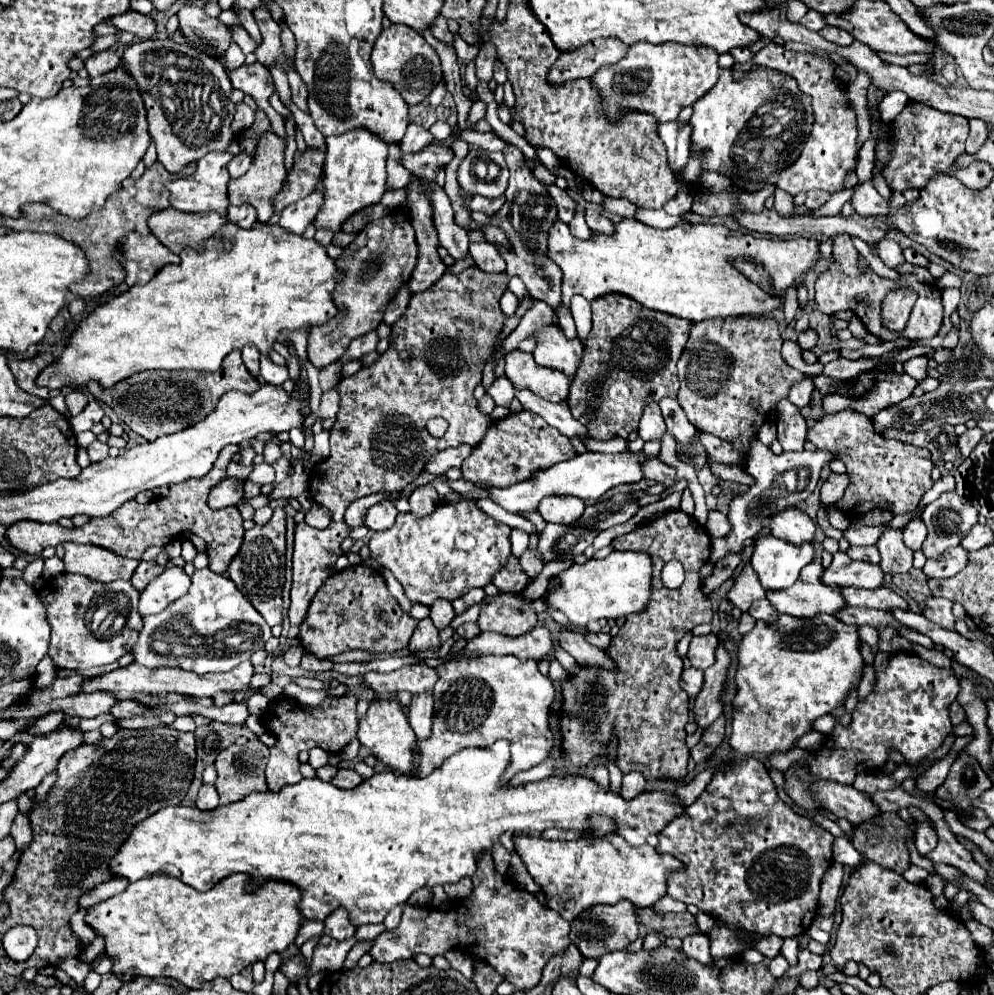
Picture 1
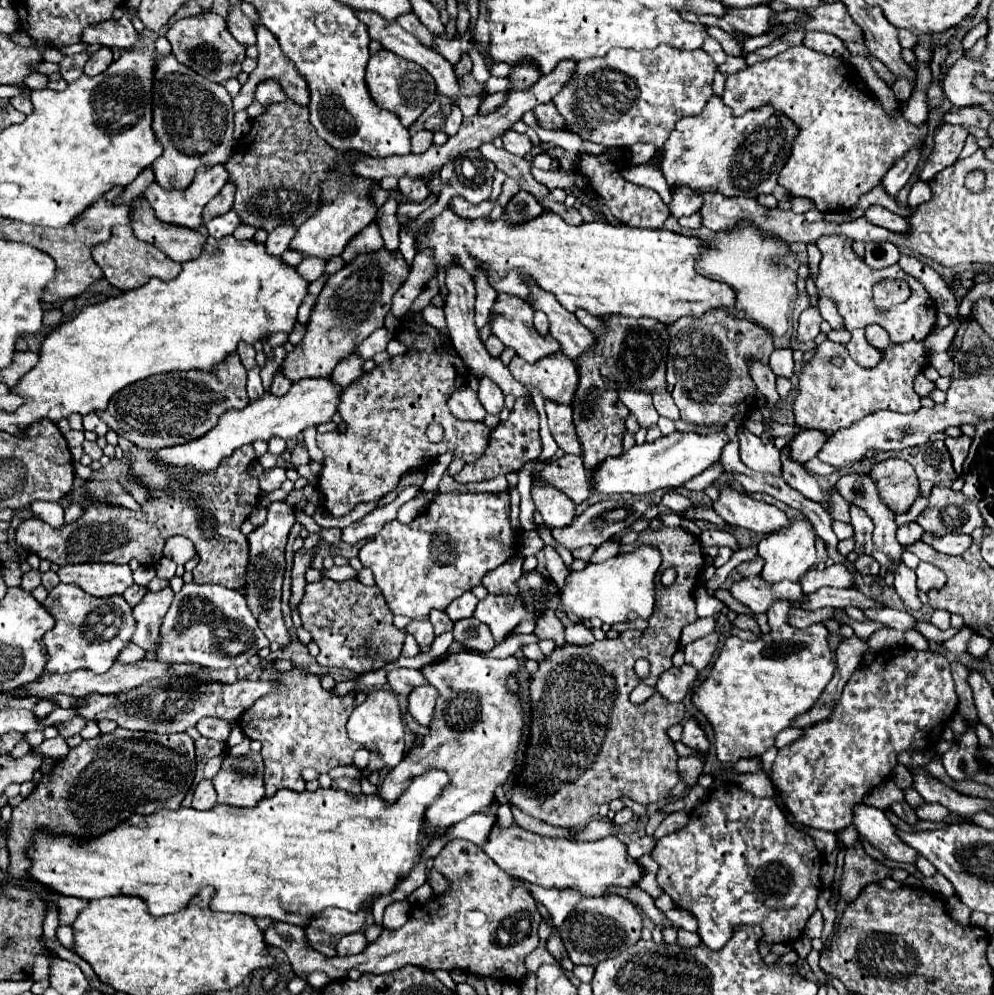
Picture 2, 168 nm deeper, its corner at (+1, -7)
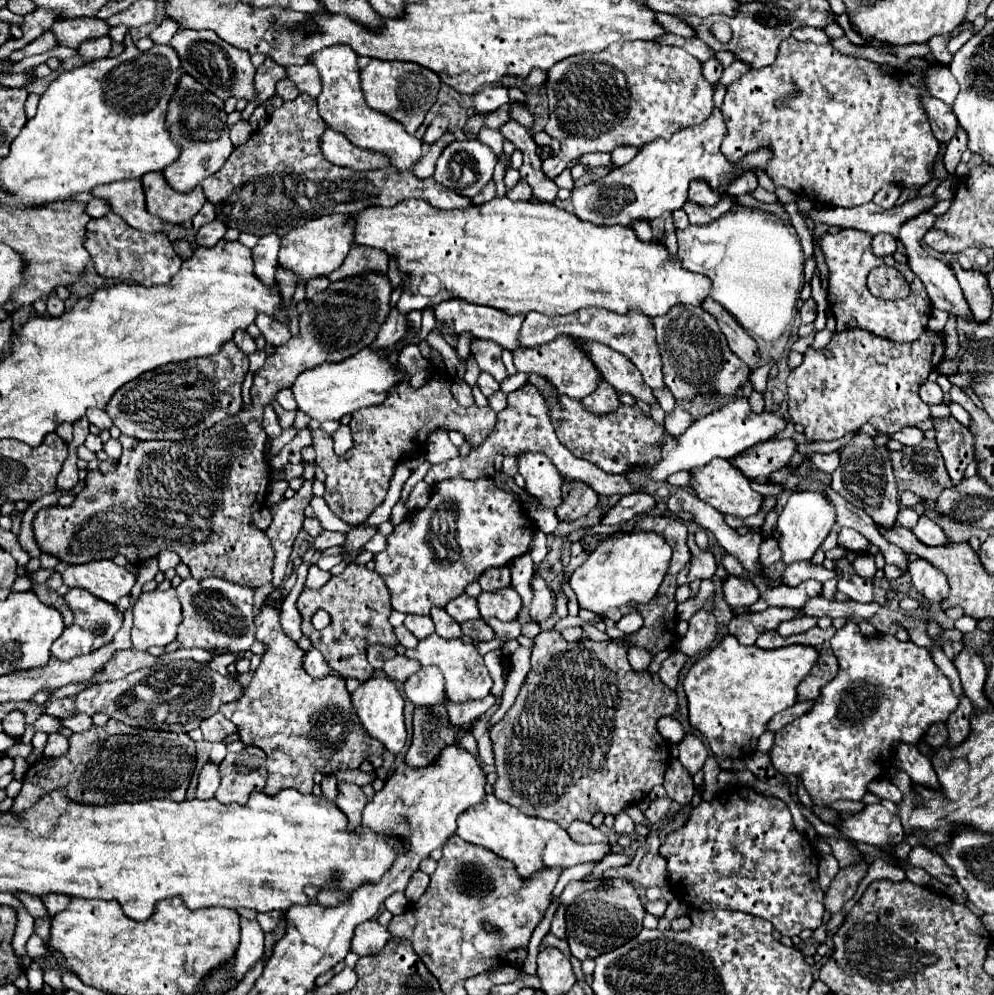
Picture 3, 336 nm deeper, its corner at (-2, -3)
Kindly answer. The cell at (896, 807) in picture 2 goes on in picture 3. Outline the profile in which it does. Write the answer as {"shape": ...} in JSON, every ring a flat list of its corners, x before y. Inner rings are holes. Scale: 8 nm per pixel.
{"shape":[[873,780,873,784,869,784,869,792,877,794,883,800,891,800,895,804,899,804,903,800,901,790,891,780]]}

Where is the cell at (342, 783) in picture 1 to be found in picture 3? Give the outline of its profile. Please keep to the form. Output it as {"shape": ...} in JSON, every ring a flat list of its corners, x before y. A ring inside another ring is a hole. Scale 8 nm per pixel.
{"shape":[[339,782,339,794,337,794,337,806,345,812,349,818,349,828,355,828,361,824,361,814,363,808,367,806,367,796,363,794,361,786,349,784,349,782]]}

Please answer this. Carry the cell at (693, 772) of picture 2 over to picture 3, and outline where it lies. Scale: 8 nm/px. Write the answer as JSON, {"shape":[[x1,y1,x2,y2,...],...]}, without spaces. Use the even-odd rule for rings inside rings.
{"shape":[[673,758,669,762,669,768,667,768,667,774,665,774,663,786,667,790,667,796,671,800,675,800,677,804,683,804,683,806,691,802,693,792,695,792,693,776,689,772,685,772,685,766,677,758]]}

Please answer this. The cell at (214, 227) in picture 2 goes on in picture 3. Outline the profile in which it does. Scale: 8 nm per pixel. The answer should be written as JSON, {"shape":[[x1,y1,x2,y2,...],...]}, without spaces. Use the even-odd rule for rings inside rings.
{"shape":[[213,220,213,222,209,222,209,224,205,224,205,226,199,228,199,232,197,232,197,244,211,248,211,246,215,246,225,236,225,232,227,232,225,222]]}

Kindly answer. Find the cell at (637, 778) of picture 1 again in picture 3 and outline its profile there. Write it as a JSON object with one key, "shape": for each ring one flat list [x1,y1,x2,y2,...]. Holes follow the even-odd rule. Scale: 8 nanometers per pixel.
{"shape":[[621,812,621,814,617,814,615,816,615,832,619,832,619,834,631,834,633,832,633,828,635,828,635,824,633,824,633,820,625,814,625,812]]}

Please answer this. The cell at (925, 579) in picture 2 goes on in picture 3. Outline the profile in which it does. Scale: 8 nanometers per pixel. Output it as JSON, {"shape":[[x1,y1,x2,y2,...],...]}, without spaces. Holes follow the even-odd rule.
{"shape":[[915,560,909,562,909,574,913,580,913,586,927,598,933,602,941,602,947,594,949,594,949,584,945,574,935,568,933,564,929,564,927,560]]}

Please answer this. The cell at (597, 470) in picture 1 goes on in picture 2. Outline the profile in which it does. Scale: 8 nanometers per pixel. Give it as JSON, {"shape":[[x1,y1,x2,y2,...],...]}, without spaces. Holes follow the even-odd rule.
{"shape":[[676,430,674,434,660,436,654,442,644,442,640,446,636,444,626,454,602,462,592,474,590,490,596,494,648,494,656,490,674,490,716,464,726,442,730,442,730,438,724,430,706,434]]}

